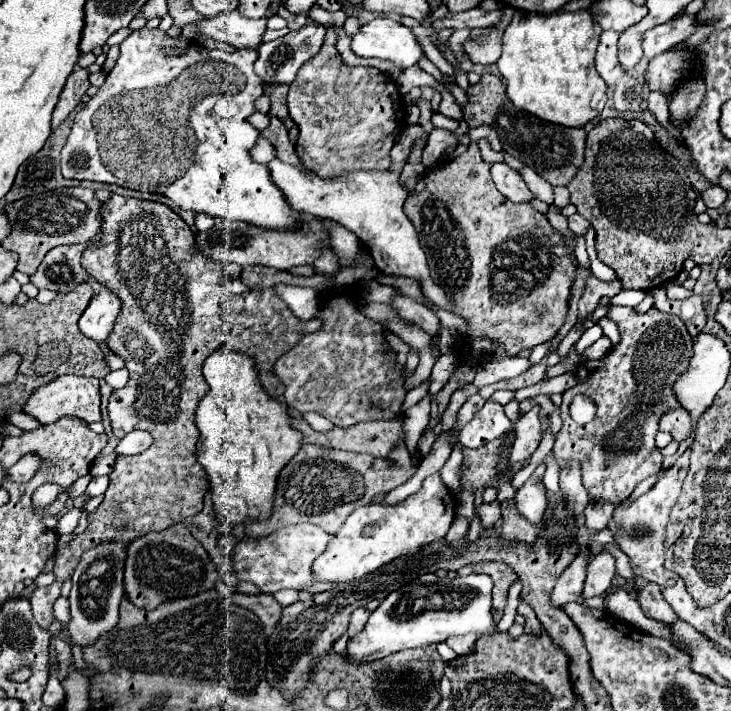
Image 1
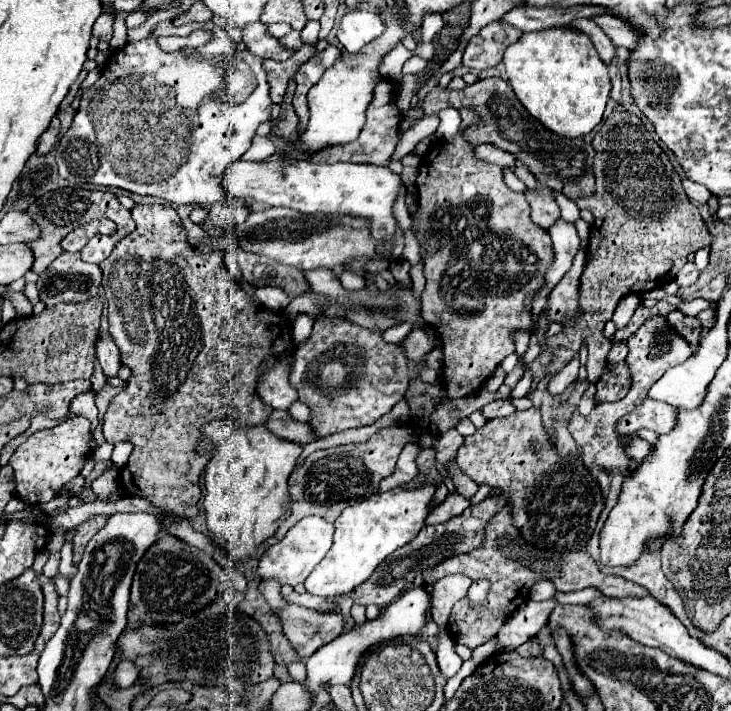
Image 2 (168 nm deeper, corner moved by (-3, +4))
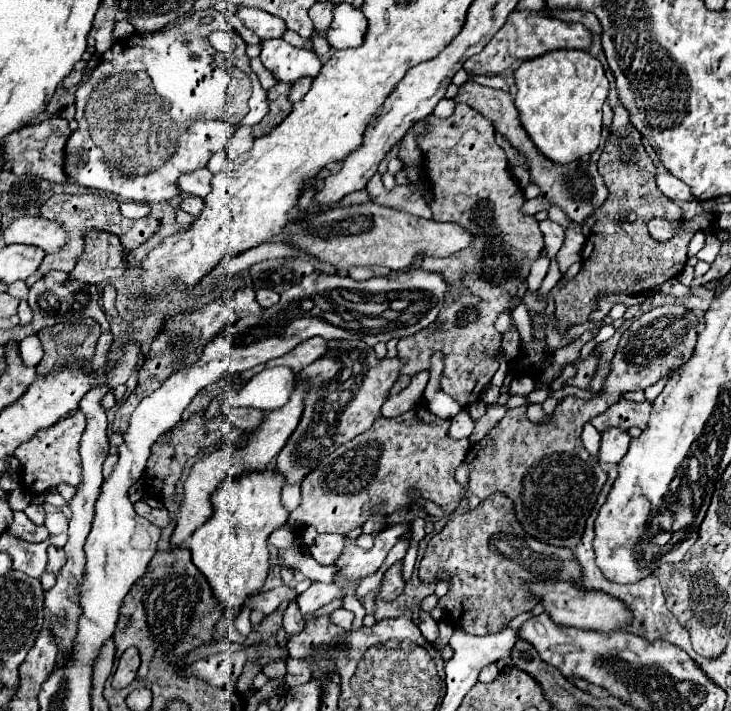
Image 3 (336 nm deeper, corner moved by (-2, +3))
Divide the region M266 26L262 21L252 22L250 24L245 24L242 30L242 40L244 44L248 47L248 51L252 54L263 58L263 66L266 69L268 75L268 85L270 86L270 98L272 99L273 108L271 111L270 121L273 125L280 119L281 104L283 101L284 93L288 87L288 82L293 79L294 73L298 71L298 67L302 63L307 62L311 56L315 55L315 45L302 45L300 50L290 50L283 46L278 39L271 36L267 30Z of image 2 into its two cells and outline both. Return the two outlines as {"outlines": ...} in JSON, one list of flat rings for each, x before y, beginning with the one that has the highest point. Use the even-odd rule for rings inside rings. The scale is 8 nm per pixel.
{"outlines":[[[262,21,245,24,242,30,244,44,249,52,260,58,286,61,295,51,286,48,278,39,271,36,266,26]],[[302,45,300,50,295,50,292,56,286,61,276,61,274,59,263,59,263,66,268,75,268,85,270,86,270,98,273,108,270,121,273,125,280,119,281,104,284,93,288,87,288,82,293,79,294,73,302,63,307,62,311,56,315,55,315,45]]]}

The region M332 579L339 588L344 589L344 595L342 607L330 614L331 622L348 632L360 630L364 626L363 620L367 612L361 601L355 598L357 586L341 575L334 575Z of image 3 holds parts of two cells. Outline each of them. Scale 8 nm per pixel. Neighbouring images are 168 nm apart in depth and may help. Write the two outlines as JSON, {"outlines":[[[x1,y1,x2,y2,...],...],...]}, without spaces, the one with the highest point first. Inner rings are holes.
{"outlines":[[[334,575,332,579,339,588,344,589,342,606,348,611,352,611,354,614,354,621,353,624,351,624,351,630,360,630,364,626,363,620,365,615,367,615,367,612,362,606,361,601,355,598,357,586,341,575]],[[342,606,331,612,330,618,331,622,334,622,334,624,337,624,339,627,342,627,349,632,352,628,351,624,353,624,354,621,354,614,352,611,348,611]]]}

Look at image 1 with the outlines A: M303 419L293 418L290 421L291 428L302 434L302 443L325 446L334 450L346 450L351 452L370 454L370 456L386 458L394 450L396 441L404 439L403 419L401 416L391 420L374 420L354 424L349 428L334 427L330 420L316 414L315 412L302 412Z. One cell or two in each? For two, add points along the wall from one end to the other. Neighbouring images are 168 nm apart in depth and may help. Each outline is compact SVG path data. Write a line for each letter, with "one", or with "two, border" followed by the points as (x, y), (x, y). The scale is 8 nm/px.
A: two, border (304, 418), (304, 421), (316, 430), (324, 431), (333, 427)

